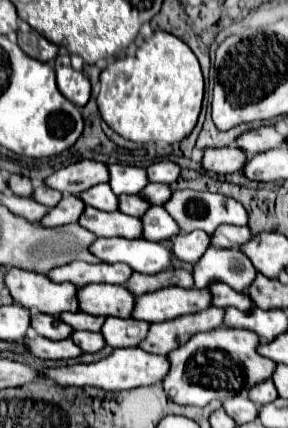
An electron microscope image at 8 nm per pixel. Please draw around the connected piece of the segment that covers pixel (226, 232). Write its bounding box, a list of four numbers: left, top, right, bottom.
[213,227,253,247]

